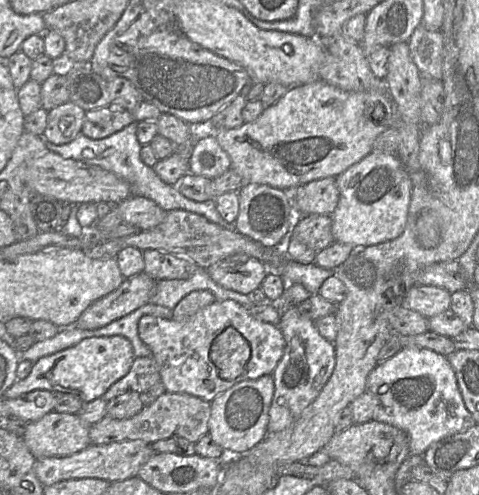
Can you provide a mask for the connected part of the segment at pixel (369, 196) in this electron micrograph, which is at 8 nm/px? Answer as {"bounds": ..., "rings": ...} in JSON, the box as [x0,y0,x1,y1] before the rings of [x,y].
{"bounds":[331,151,413,248],"rings":[[[371,151],[335,178],[339,202],[331,214],[334,241],[365,248],[401,235],[407,222],[413,185],[395,153]]]}

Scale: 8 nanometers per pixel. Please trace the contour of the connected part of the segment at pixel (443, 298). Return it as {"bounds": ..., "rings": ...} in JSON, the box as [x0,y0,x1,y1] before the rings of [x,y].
{"bounds":[404,284,451,319],"rings":[[[417,284],[407,292],[404,306],[429,319],[450,309],[451,293],[441,287]]]}

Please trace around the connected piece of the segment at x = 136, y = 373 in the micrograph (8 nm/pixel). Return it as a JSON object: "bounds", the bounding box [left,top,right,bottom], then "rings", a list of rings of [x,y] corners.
{"bounds":[101,356,166,406],"rings":[[[152,356],[135,358],[129,372],[111,385],[101,398],[108,402],[130,391],[139,394],[144,406],[152,404],[166,392],[158,366]]]}

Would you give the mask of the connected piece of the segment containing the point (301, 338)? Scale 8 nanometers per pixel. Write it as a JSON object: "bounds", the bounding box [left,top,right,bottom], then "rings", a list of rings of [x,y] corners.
{"bounds":[268,304,335,433],"rings":[[[296,304],[282,307],[278,323],[285,339],[283,356],[274,369],[274,394],[269,408],[268,433],[279,432],[289,427],[302,411],[319,395],[333,373],[335,345],[318,332],[313,320],[302,316]]]}

